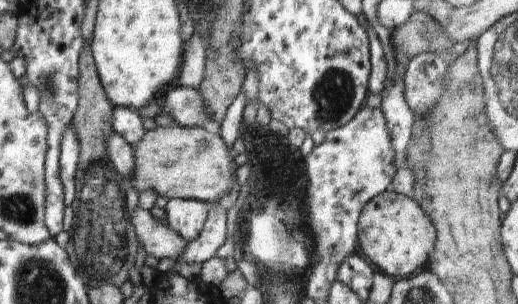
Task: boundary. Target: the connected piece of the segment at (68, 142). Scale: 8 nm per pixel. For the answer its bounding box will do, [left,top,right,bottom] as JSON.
[61,124,79,206]

